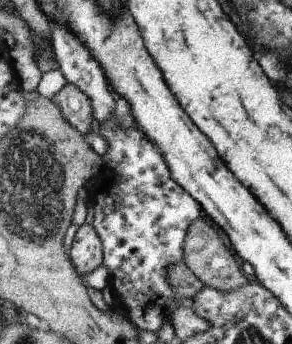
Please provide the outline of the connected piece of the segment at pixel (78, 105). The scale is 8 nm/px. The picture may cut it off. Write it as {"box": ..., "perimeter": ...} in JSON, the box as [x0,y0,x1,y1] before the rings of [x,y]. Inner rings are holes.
{"box":[56,84,95,136],"perimeter":[[[70,84],[56,98],[61,105],[66,119],[74,124],[85,136],[90,134],[94,127],[95,109],[91,97],[78,86]]]}

